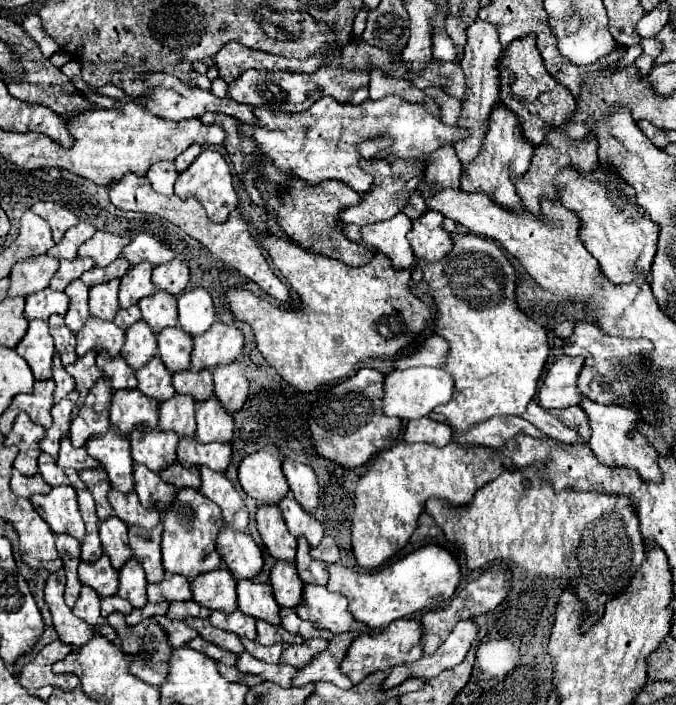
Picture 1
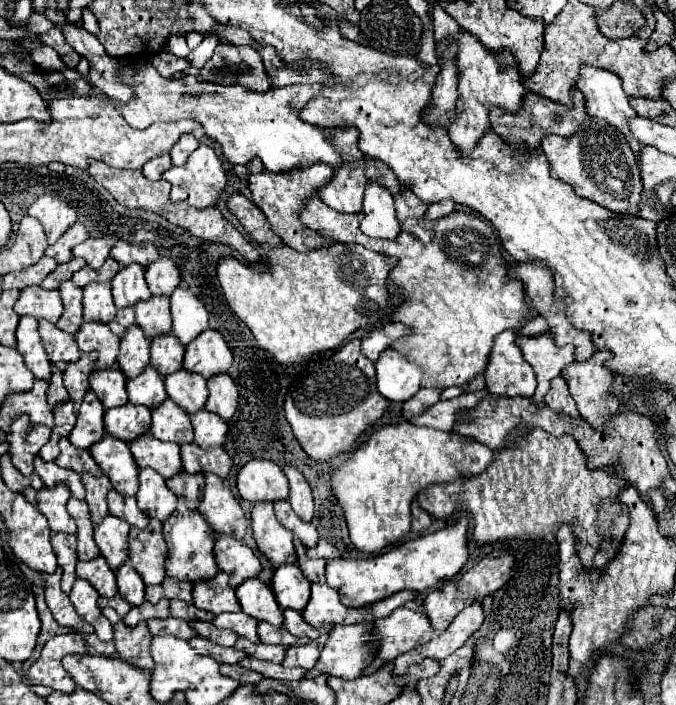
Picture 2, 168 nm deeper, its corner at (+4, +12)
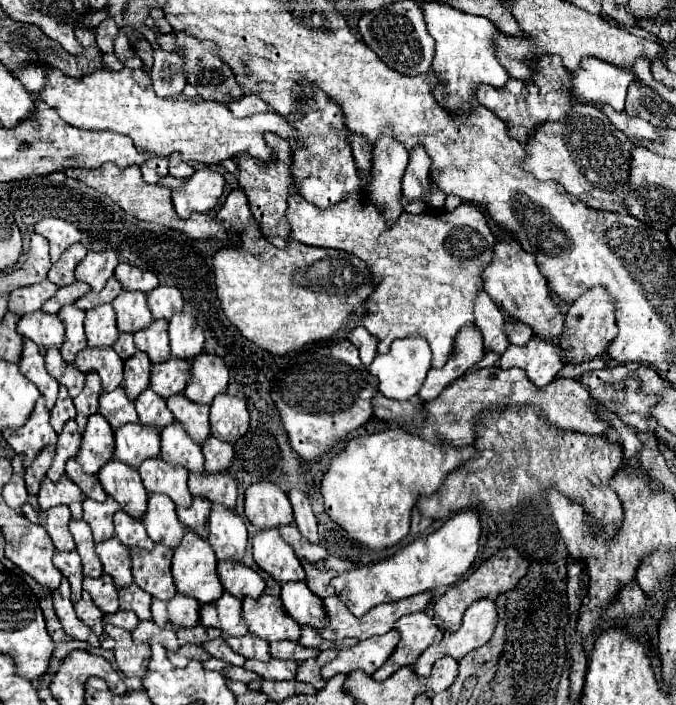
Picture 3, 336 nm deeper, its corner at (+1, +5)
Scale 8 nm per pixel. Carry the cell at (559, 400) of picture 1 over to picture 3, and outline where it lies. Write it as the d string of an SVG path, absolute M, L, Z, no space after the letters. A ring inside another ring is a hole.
M533 337L527 345L511 345L503 357L499 367L519 367L527 373L527 377L535 383L535 387L543 389L547 387L555 375L561 371L563 357L561 347L551 341L543 341L539 337Z

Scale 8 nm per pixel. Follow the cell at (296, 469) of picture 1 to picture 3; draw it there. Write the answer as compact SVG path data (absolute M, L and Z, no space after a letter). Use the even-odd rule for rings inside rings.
M291 489L289 491L289 501L293 505L295 523L297 523L299 531L301 531L301 535L305 539L309 539L311 543L315 543L317 541L317 521L315 521L315 515L313 515L313 509L311 509L309 499L305 497L303 491Z

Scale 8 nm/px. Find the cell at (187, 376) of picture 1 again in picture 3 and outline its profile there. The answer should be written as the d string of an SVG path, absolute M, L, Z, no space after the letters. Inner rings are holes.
M183 393L171 395L167 399L167 407L173 413L173 417L187 427L187 433L191 439L197 439L197 443L203 443L209 435L209 405L199 405L195 401L189 401Z

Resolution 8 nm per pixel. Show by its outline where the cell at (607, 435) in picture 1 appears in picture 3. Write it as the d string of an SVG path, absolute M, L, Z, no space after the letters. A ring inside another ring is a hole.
M597 287L595 291L587 291L587 295L579 297L579 301L575 301L565 315L565 329L559 341L565 353L565 363L577 365L577 363L585 363L585 361L605 355L615 335L617 335L617 325L615 325L611 299L607 299L607 293L603 291L603 287Z

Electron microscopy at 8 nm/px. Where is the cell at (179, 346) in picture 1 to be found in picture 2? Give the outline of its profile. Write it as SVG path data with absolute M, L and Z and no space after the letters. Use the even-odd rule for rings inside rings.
M172 334L156 336L150 346L152 346L150 364L152 368L156 368L156 372L160 372L160 376L166 378L168 374L182 368L184 346L180 344L180 340L176 340L176 336Z

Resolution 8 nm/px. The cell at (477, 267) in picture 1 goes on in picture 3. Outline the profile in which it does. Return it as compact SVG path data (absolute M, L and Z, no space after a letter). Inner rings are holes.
M359 191L359 195L329 209L317 209L299 193L291 193L285 217L295 241L349 251L371 265L379 283L367 299L367 315L361 323L379 339L379 353L387 353L395 339L423 337L433 351L431 367L449 361L457 333L463 325L475 323L473 305L479 291L483 291L483 271L493 261L495 235L483 211L471 203L461 203L451 213L403 213L399 223L389 229L383 227L379 211L371 207L367 191Z

